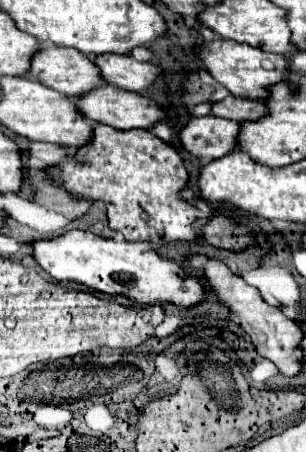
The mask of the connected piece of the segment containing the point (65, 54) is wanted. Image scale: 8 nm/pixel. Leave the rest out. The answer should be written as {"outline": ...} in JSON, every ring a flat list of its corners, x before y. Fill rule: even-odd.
{"outline":[[48,46,32,58,32,78,74,100,80,100,82,96,90,94,100,86,106,86,106,80,102,78,98,66,86,54,74,48,58,48,58,46]]}

